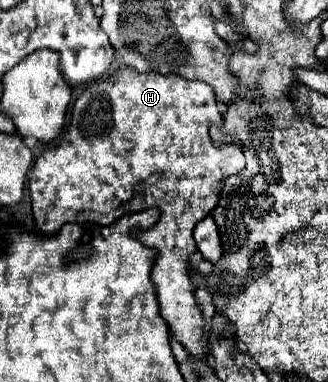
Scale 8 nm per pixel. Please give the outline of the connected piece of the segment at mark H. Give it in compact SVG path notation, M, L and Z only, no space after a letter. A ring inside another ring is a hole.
M122 67L110 77L92 81L84 93L76 99L72 107L72 119L68 129L60 135L54 145L48 145L36 159L30 173L30 197L32 213L38 231L44 235L54 235L66 223L94 223L110 225L128 211L140 211L156 207L160 211L160 221L138 235L144 245L156 249L156 261L152 267L152 285L160 303L160 315L166 319L170 331L176 339L196 357L206 353L204 335L226 335L234 337L232 325L222 315L204 319L202 311L194 299L194 289L188 277L188 255L196 251L196 241L192 229L216 207L222 179L238 173L244 167L242 145L236 139L224 147L216 147L208 135L208 127L216 123L222 125L222 115L218 111L216 95L212 87L202 81L188 81L176 77L176 73L138 73L132 67Z

